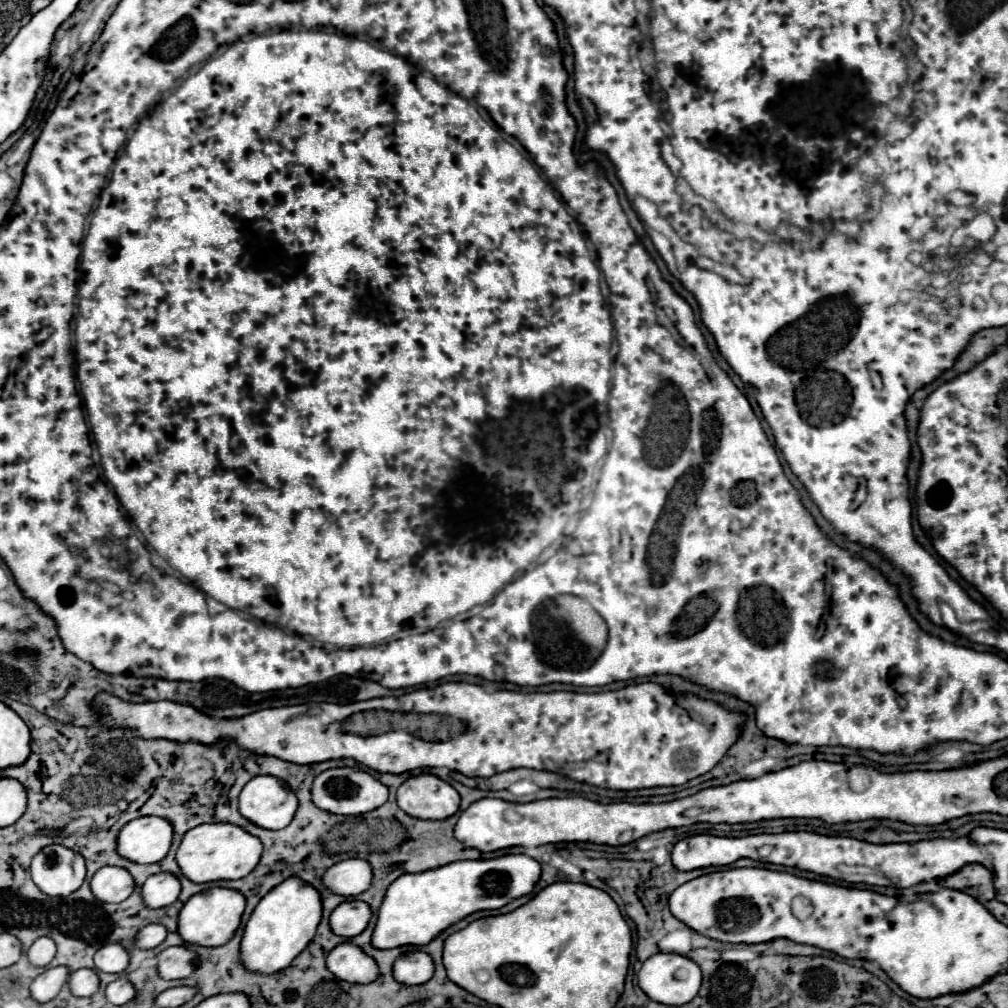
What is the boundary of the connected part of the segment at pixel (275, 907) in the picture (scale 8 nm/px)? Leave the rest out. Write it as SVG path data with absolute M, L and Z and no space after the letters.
M299 877L285 879L283 883L273 887L251 913L241 941L243 963L247 963L249 971L259 971L265 975L289 967L289 963L313 939L321 917L323 901L319 891Z

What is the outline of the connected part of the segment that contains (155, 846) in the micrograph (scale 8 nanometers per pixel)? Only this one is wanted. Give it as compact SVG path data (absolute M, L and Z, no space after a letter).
M139 817L127 823L117 837L119 855L135 863L161 861L173 843L173 825L163 817Z

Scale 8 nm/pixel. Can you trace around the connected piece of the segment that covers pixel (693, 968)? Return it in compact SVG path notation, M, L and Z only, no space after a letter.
M657 953L639 971L639 987L659 1003L689 1003L701 987L701 969L695 961L677 953Z

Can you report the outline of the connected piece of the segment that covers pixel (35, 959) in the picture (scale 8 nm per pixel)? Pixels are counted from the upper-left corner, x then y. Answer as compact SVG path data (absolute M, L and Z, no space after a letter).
M39 937L39 939L31 945L31 949L27 951L27 957L29 957L29 961L31 961L33 965L37 965L37 967L47 967L47 965L51 963L51 959L55 957L55 953L57 953L55 941L53 941L51 937Z

